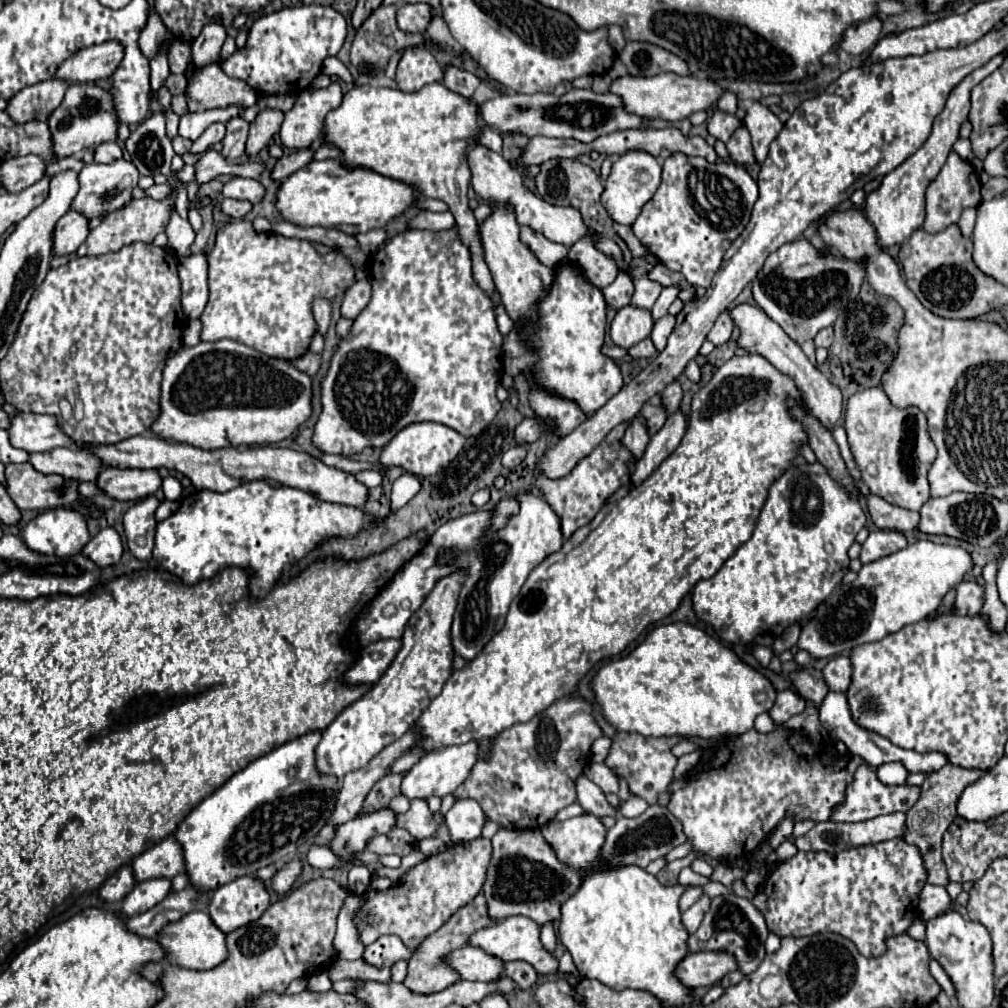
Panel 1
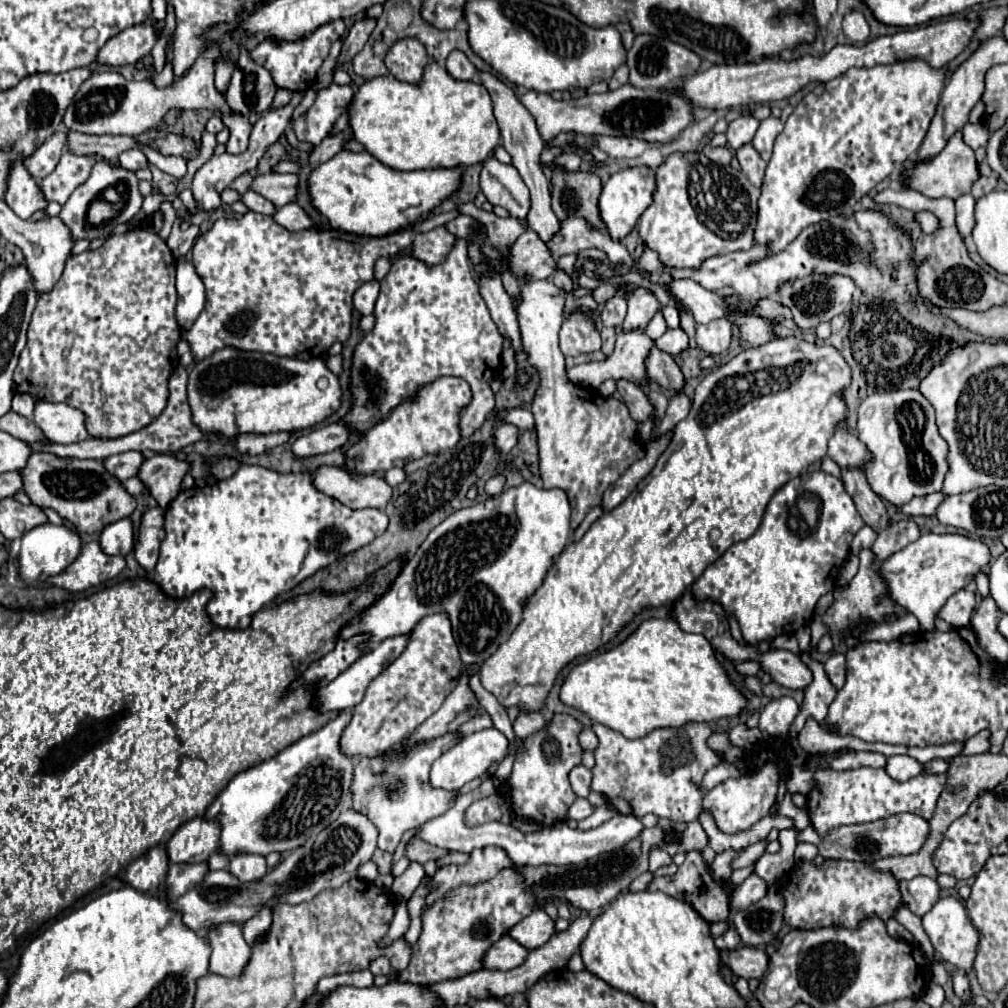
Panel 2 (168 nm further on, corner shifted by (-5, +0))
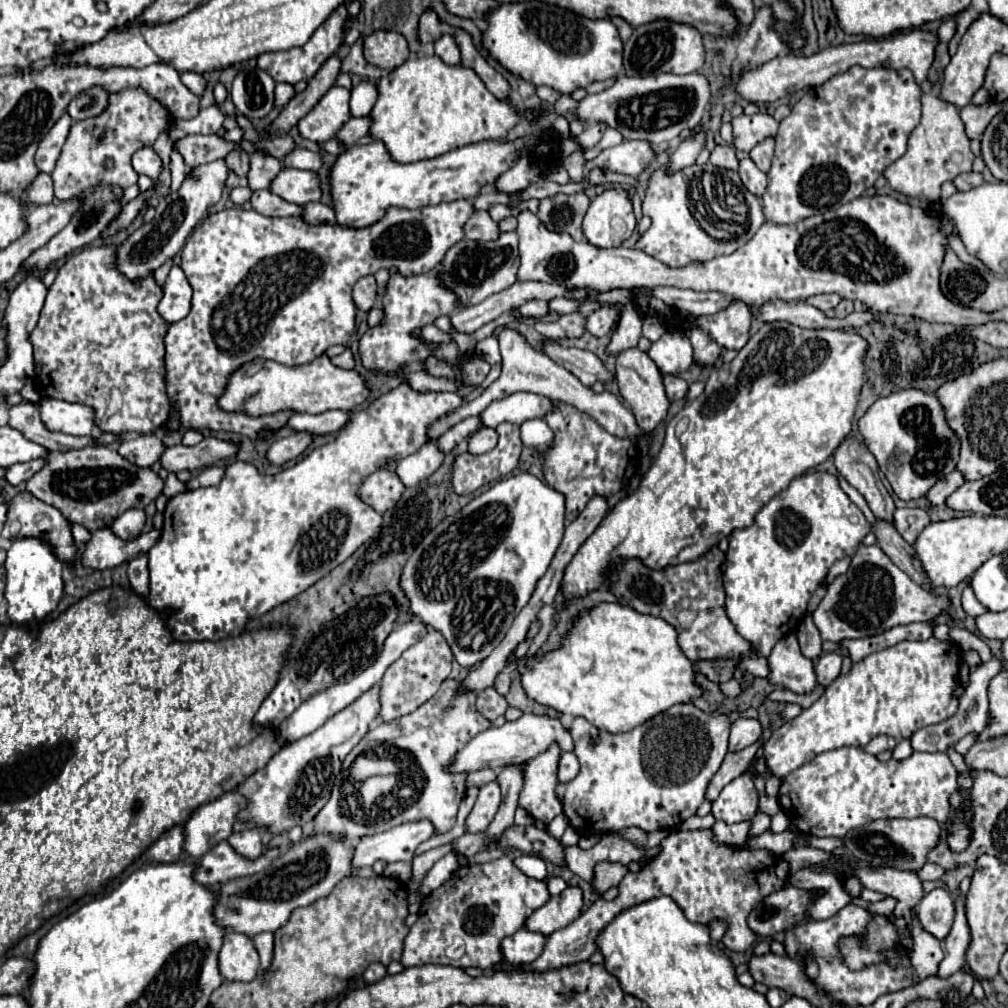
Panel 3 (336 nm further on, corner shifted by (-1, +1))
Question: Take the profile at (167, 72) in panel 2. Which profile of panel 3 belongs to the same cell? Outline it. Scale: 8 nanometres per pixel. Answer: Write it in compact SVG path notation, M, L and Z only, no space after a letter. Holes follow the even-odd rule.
M141 86L111 94L109 108L99 118L91 118L91 122L75 122L71 126L57 166L51 172L55 198L69 200L95 184L133 186L137 182L137 174L131 166L133 152L141 146L151 146L165 126L169 126L167 110Z

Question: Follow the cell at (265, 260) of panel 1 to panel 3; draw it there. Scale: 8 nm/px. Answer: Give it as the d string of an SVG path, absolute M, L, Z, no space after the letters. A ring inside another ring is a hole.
M455 200L455 202L441 202L437 206L425 206L425 208L417 208L417 210L407 210L407 208L391 208L387 210L387 214L375 224L375 226L369 226L369 228L363 228L363 230L353 230L353 228L343 228L339 224L317 224L317 226L311 226L311 224L305 224L301 218L269 218L269 216L263 216L255 210L243 210L243 208L233 208L233 210L221 210L221 212L215 212L215 214L209 214L197 228L195 232L189 236L189 240L185 242L183 246L183 252L181 252L181 268L193 288L193 306L191 306L191 312L187 314L187 318L175 322L169 326L169 332L165 336L165 366L167 366L167 394L171 398L171 402L175 402L179 406L179 414L181 414L181 424L185 430L215 430L215 432L233 432L237 436L243 436L243 438L249 438L253 442L259 440L261 432L267 430L267 432L275 432L275 430L281 430L285 424L287 424L287 418L293 414L293 412L279 412L279 414L271 414L271 416L261 416L261 418L249 418L245 414L227 414L223 410L217 408L217 396L223 392L225 388L225 382L227 382L227 376L231 372L235 372L241 364L261 356L261 358L269 358L269 360L275 360L279 364L285 364L285 366L299 366L299 364L307 364L307 362L313 362L319 354L323 354L329 346L335 346L335 344L347 344L349 336L353 334L353 328L355 328L355 304L353 304L353 298L351 298L351 290L355 286L355 282L367 274L375 274L379 268L395 268L399 270L401 274L427 274L429 270L435 270L447 250L457 244L459 240L463 240L463 224L467 222L467 218L473 214L473 206L469 200Z

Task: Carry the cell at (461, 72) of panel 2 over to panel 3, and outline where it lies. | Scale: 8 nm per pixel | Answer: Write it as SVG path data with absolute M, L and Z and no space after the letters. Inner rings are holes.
M443 34L437 42L435 42L435 54L449 66L457 66L461 62L461 52L459 46L455 42L455 38L451 34Z

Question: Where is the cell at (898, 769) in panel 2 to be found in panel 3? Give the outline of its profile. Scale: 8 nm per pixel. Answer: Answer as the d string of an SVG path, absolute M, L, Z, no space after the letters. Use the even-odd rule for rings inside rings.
M901 740L901 742L897 744L897 748L893 750L893 760L901 762L901 760L909 758L911 754L913 754L913 750L911 750L911 744L909 744L909 740Z

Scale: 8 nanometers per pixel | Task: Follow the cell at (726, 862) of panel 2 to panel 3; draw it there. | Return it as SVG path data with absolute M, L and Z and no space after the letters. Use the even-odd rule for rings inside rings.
M757 812L757 814L755 814L753 818L751 818L751 828L749 828L749 838L755 838L755 836L759 836L759 834L767 832L767 830L769 830L769 822L771 822L771 818L769 818L769 816L765 816L765 814Z

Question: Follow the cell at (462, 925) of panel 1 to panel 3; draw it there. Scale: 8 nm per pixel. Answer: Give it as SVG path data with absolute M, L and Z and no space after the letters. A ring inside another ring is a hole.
M509 856L485 864L461 866L441 888L437 888L423 900L419 908L419 918L405 938L401 964L403 968L439 964L463 970L471 966L491 970L491 966L501 960L501 940L515 934L525 924L525 920L549 898L551 896L547 894L545 882L525 876ZM445 934L463 938L465 954L461 960L453 962L445 956Z

